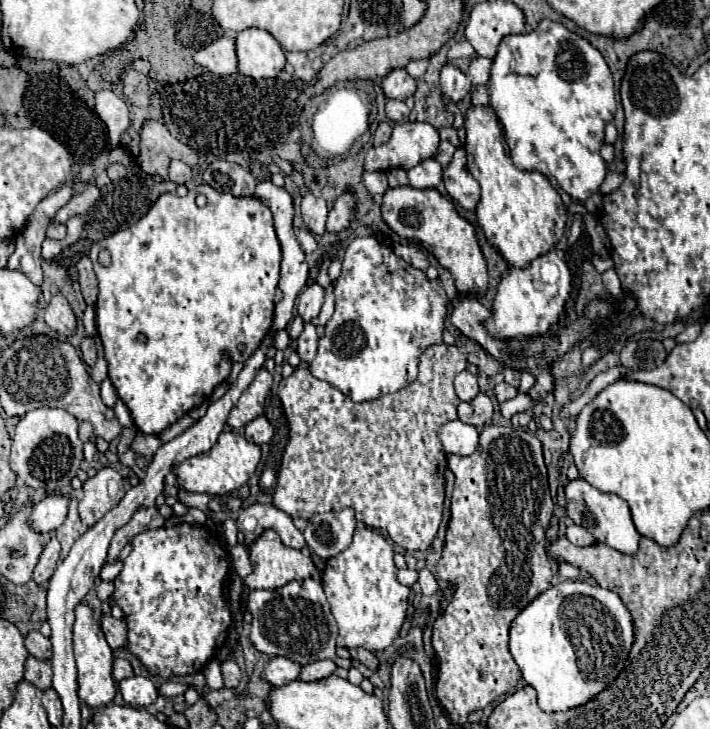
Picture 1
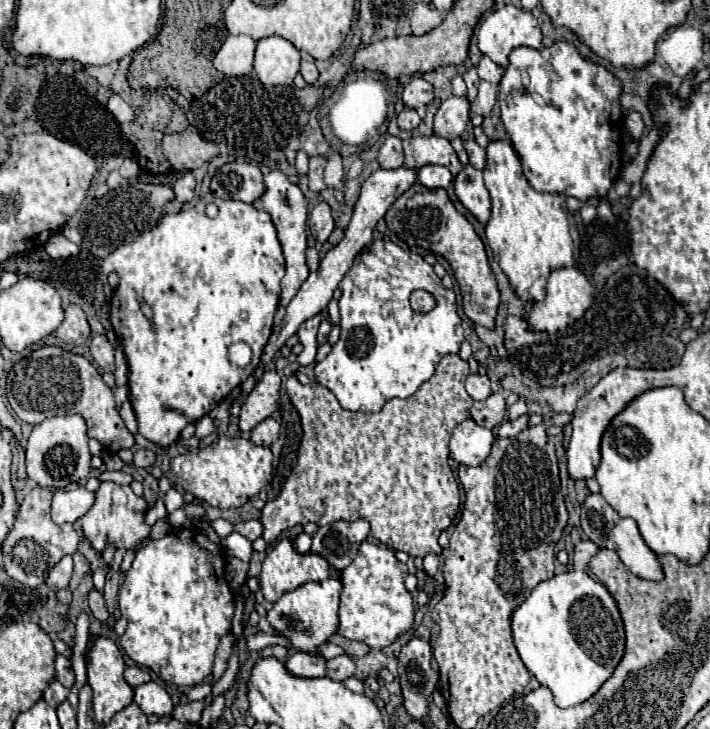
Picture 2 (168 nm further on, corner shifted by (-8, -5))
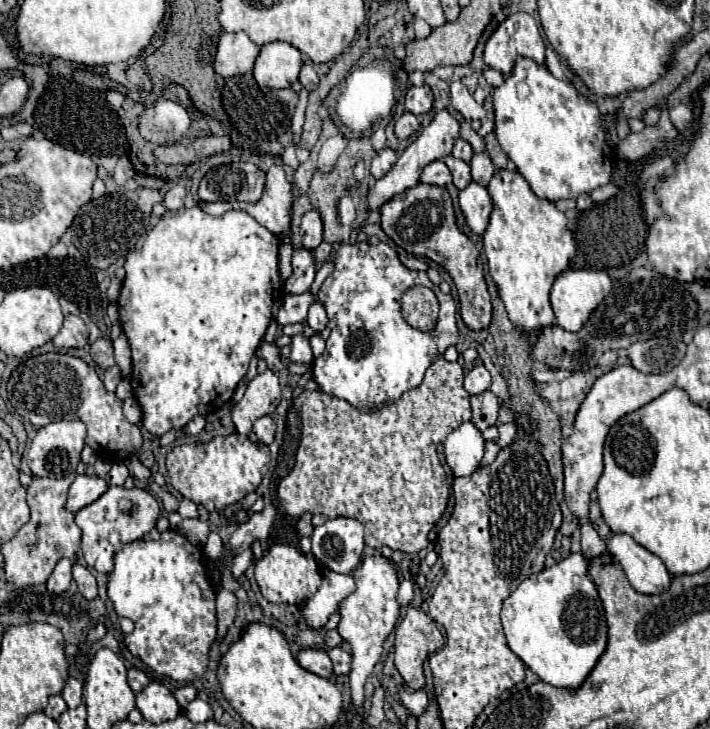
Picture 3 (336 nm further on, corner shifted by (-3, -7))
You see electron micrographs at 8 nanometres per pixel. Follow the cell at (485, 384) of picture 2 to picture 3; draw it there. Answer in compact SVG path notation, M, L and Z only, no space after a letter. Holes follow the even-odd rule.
M482 363L474 365L474 369L466 373L464 389L470 395L478 395L478 393L484 393L486 389L490 389L490 373L486 371L486 367Z

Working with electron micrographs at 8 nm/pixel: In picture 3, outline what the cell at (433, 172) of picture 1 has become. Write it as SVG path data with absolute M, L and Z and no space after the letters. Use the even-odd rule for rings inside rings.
M432 161L428 163L424 169L422 169L422 177L420 177L422 183L430 183L430 185L448 185L452 181L450 177L450 171L448 167L442 163L442 161Z

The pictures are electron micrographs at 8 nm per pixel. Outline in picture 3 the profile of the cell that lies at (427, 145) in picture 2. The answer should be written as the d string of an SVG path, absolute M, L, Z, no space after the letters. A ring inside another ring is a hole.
M446 155L446 157L442 157L440 161L444 161L446 165L448 165L448 169L450 169L450 173L452 173L452 179L454 179L454 185L458 187L458 189L464 189L468 183L470 183L470 167L468 167L468 163L464 163L464 161L458 161L456 157L452 157L452 155Z

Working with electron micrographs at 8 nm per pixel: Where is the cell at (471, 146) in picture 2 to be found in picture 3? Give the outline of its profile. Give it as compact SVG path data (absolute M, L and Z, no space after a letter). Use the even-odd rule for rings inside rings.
M474 153L472 161L470 161L470 169L472 169L472 179L484 187L488 185L490 177L494 175L494 167L492 167L488 153Z

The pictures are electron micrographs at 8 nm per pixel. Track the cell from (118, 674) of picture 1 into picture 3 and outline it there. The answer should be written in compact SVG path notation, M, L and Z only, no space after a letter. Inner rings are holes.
M128 669L128 685L132 687L134 693L142 691L148 683L150 683L150 679L148 679L148 675L144 671L140 671L140 669Z

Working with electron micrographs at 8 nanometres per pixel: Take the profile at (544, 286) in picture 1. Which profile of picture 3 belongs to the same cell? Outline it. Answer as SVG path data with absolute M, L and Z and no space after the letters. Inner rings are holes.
M568 269L568 271L560 273L550 289L550 303L554 309L556 325L562 327L564 331L578 331L584 325L584 321L590 317L590 313L596 309L598 301L602 301L602 297L606 297L606 293L610 293L610 289L612 289L612 279L604 271Z

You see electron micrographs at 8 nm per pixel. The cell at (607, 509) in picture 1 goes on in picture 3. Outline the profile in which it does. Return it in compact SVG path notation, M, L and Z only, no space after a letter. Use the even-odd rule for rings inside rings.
M608 533L606 549L620 561L628 581L638 593L654 595L670 587L670 573L658 555L646 551L626 533Z

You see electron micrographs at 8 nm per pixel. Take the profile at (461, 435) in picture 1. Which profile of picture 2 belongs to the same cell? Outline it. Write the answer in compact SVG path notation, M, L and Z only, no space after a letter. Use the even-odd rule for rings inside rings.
M473 419L459 423L451 435L451 457L461 465L481 465L495 441L491 429L479 427Z

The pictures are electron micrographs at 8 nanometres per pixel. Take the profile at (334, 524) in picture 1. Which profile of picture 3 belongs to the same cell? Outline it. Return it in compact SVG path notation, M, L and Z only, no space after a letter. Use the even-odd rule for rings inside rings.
M338 517L316 527L312 533L312 553L330 571L350 573L362 557L362 523Z

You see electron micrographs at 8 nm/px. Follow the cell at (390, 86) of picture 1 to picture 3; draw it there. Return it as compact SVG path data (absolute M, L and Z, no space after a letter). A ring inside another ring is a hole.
M420 85L420 87L410 87L406 93L406 101L404 107L414 113L414 115L424 115L432 109L432 91L428 85Z

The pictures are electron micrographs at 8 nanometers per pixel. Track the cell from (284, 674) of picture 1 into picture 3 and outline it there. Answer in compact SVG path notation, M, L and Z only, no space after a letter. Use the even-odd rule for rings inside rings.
M304 649L296 655L300 667L304 667L306 671L314 673L314 675L320 675L320 677L330 677L332 673L332 661L328 657L328 653L324 651L316 651L316 649Z

